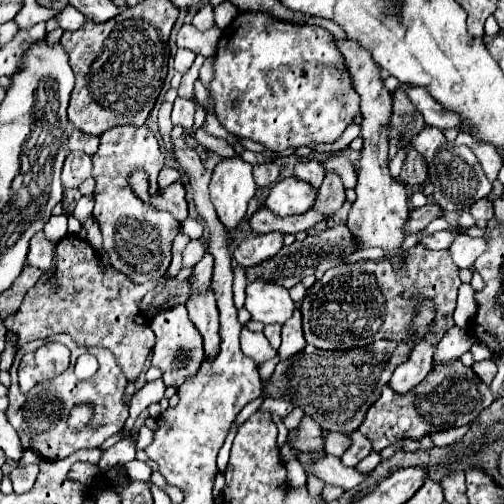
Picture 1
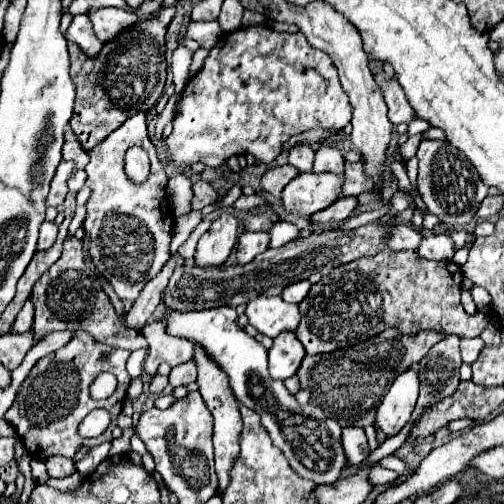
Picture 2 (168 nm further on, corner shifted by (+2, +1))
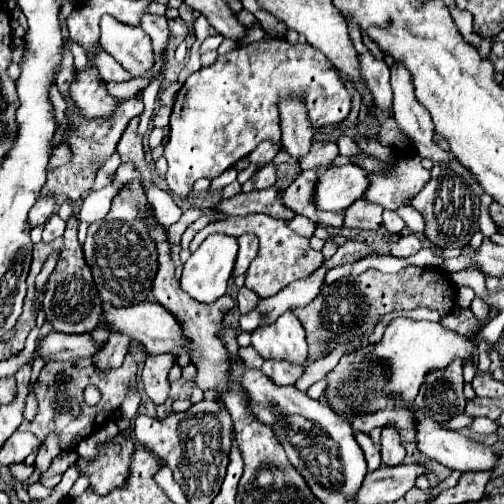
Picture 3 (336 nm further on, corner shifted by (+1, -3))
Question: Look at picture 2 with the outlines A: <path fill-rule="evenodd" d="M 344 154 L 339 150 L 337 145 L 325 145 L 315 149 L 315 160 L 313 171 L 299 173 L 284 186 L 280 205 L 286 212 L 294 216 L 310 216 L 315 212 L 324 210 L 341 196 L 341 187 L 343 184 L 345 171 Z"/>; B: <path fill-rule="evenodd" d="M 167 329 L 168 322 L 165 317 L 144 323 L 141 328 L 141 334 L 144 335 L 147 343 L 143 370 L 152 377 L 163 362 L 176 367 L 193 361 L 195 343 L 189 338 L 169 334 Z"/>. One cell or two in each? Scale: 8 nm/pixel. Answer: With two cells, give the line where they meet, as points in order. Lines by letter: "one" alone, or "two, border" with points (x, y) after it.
A: two, border (312, 171), (327, 172), (342, 175)
B: one

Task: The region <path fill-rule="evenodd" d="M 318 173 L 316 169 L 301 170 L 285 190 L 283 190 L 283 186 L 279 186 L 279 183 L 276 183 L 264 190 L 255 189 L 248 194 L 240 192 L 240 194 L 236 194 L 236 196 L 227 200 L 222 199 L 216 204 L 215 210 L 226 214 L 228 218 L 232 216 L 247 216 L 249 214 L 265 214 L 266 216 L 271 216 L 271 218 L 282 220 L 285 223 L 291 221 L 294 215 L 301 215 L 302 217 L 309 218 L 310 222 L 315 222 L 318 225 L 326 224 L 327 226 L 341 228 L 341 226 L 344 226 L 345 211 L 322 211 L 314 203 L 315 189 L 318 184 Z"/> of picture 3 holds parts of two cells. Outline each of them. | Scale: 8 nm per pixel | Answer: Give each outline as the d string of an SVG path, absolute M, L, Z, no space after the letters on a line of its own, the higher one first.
M316 169L301 170L289 187L283 191L283 204L290 208L294 215L307 217L310 222L341 228L344 226L345 211L322 211L314 203L318 173Z
M276 183L270 188L255 189L248 194L240 192L240 194L227 200L222 199L216 204L215 210L226 214L228 218L249 214L265 214L286 223L294 218L294 213L283 204L283 191L283 186Z

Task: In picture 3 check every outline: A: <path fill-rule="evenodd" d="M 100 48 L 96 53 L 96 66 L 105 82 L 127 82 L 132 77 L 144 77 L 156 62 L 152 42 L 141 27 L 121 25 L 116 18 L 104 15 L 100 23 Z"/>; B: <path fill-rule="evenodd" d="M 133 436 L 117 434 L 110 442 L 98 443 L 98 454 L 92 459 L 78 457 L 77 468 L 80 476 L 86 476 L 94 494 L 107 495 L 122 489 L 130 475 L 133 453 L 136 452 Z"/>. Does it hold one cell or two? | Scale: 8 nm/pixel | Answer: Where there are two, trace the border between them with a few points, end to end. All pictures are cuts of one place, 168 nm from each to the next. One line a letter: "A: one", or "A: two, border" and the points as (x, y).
A: two, border (101, 50), (106, 51), (132, 76)
B: one

